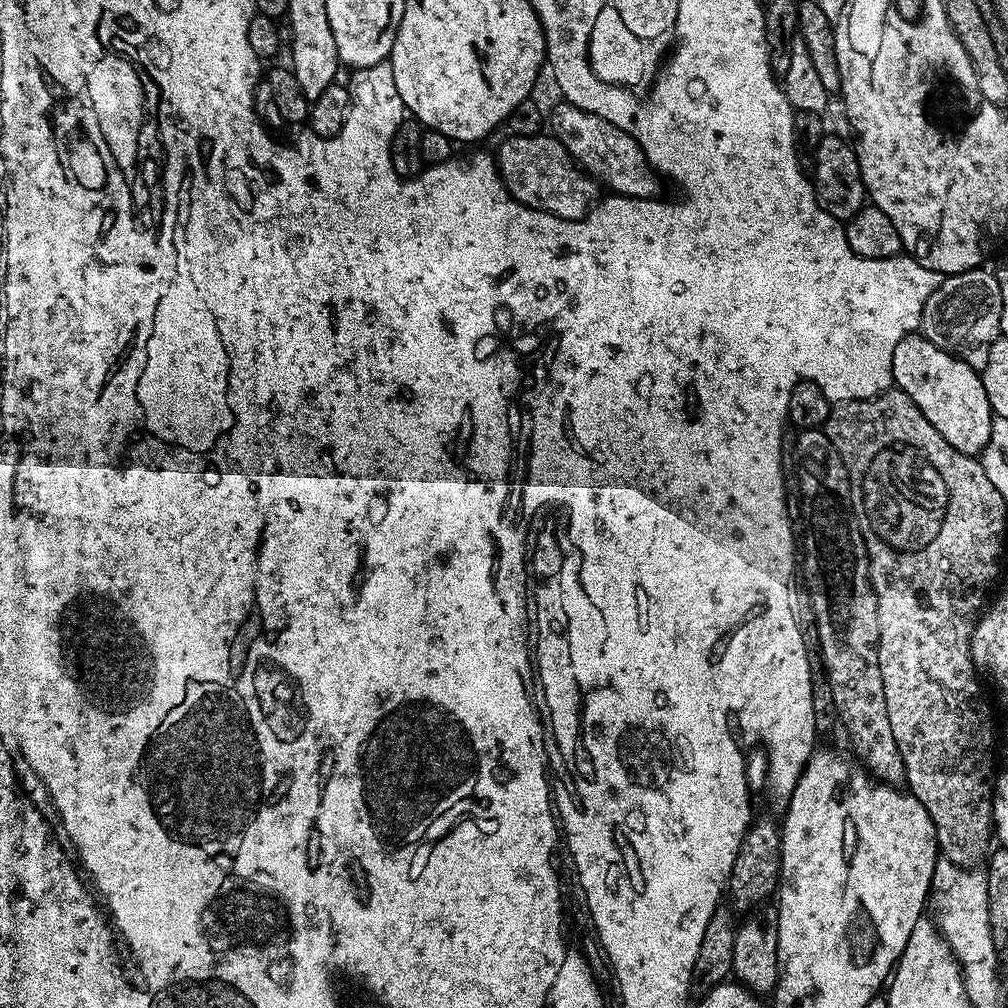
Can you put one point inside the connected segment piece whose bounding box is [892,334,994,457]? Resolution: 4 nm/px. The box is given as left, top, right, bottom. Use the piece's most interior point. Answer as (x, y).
(946, 389)

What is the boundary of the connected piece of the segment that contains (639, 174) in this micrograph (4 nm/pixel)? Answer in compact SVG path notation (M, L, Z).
M560 102L552 112L550 132L558 142L562 142L562 146L566 146L579 167L603 187L605 184L615 195L652 198L659 193L656 191L659 190L661 181L656 169L649 164L638 142L634 142L634 138L626 134L626 130L622 130L619 124L606 122L606 118L598 118L598 114L588 112L585 108Z

